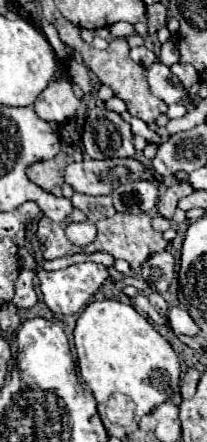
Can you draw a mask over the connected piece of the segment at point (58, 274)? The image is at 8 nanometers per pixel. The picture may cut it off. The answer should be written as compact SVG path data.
M80 263L62 271L40 269L38 279L50 311L74 315L86 307L88 299L108 279L108 269L98 263Z

